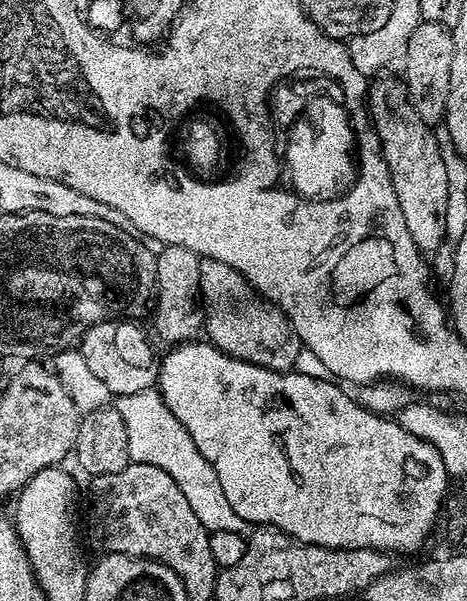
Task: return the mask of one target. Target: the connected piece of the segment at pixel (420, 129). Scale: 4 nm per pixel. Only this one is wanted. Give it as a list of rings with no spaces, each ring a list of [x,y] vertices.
[[[382,75],[368,85],[369,116],[373,119],[373,128],[377,131],[376,143],[387,162],[391,186],[395,186],[395,198],[399,198],[399,210],[403,210],[403,222],[407,222],[411,242],[415,242],[422,254],[436,254],[439,246],[447,240],[444,228],[447,175],[443,146],[437,142],[437,136],[433,133],[436,131],[419,118],[406,81],[401,78],[396,80],[393,76],[396,75]]]

